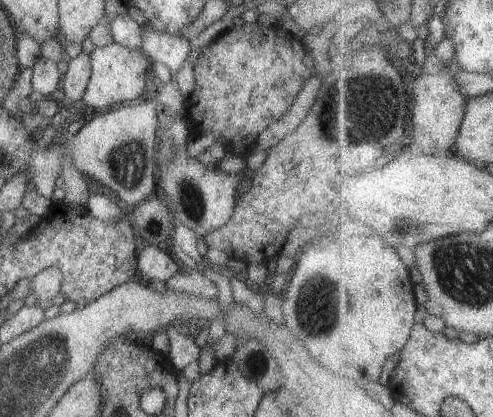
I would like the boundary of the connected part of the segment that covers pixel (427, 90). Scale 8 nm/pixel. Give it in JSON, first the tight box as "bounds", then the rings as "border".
{"bounds":[406,70,468,155],"border":[[[447,70],[436,74],[418,75],[412,86],[414,93],[412,122],[412,138],[406,145],[420,147],[426,155],[453,152],[460,128],[467,110],[468,96],[461,94],[461,89],[454,76]]]}

